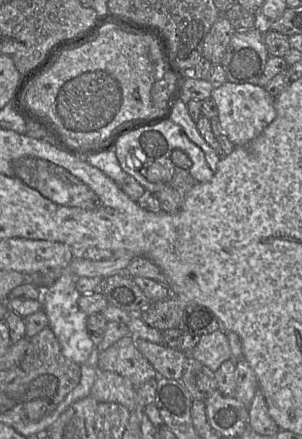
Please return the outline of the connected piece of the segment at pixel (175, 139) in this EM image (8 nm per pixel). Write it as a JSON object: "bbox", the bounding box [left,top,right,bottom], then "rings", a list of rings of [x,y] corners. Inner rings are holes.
{"bbox":[116,119,214,194],"rings":[[[171,119],[154,126],[141,128],[121,137],[116,146],[116,156],[121,168],[126,173],[134,177],[146,191],[157,194],[157,190],[154,192],[154,184],[152,183],[152,181],[157,181],[156,177],[151,178],[148,170],[158,168],[159,179],[161,178],[164,184],[168,184],[176,171],[176,165],[171,160],[171,153],[174,149],[180,149],[189,156],[192,162],[189,173],[198,183],[206,183],[212,179],[214,172],[210,169],[201,148],[193,143],[183,128]],[[148,162],[156,167],[148,167],[146,171]]]}

